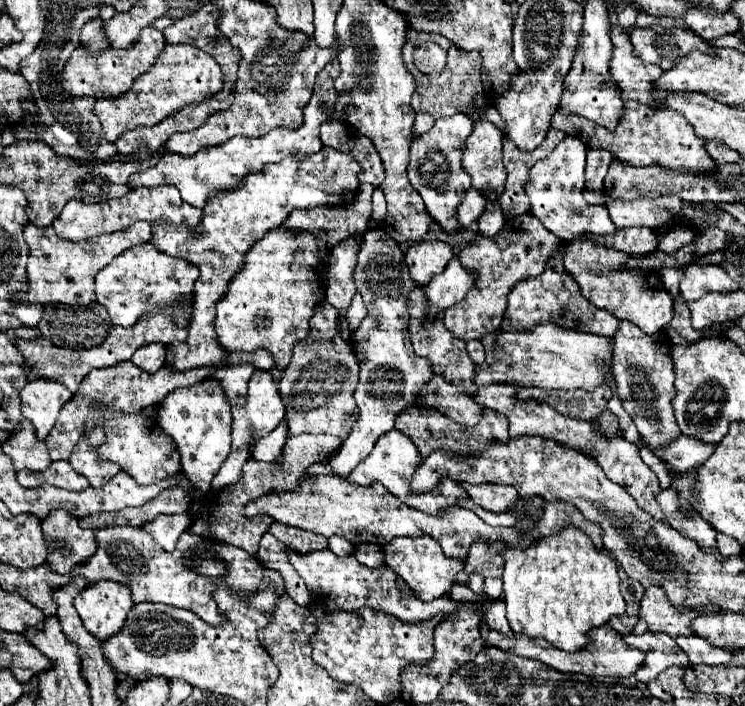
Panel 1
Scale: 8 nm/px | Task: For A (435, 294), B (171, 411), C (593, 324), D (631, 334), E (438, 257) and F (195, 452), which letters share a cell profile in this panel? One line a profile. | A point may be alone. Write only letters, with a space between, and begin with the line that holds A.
A
B F
C
D
E

